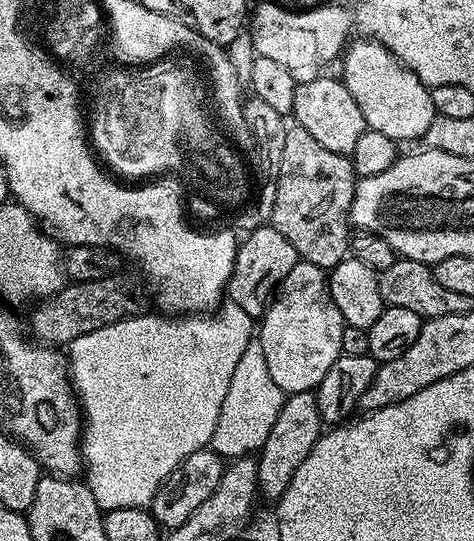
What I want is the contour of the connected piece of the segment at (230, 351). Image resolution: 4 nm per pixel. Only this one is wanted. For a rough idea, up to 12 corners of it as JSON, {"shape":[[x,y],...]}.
{"shape":[[224,300],[69,345],[85,484],[150,506],[256,322]]}

